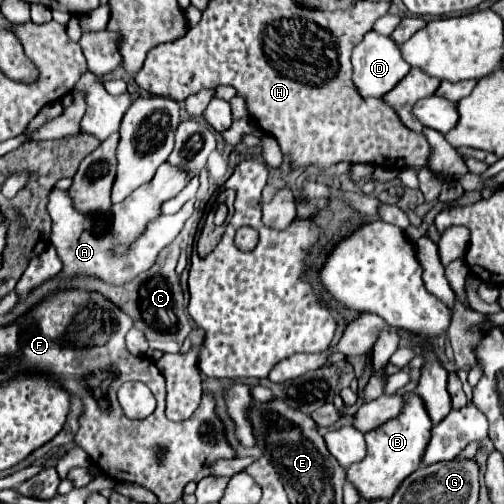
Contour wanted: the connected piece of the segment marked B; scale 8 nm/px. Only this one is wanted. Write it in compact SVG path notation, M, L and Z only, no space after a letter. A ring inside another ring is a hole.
M406 392L402 396L406 396L406 408L402 408L402 416L388 420L382 424L382 428L366 432L366 458L346 470L348 480L366 500L392 498L402 480L420 468L422 452L430 442L430 430L434 424L426 412L426 406L422 404L422 398L416 392Z

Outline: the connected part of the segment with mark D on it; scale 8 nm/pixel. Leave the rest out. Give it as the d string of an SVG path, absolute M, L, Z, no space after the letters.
M368 32L362 42L354 48L352 54L352 80L354 86L358 88L358 94L362 98L382 98L386 92L390 92L410 70L410 64L402 60L400 56L400 48L388 38L388 36L380 36L376 32Z

